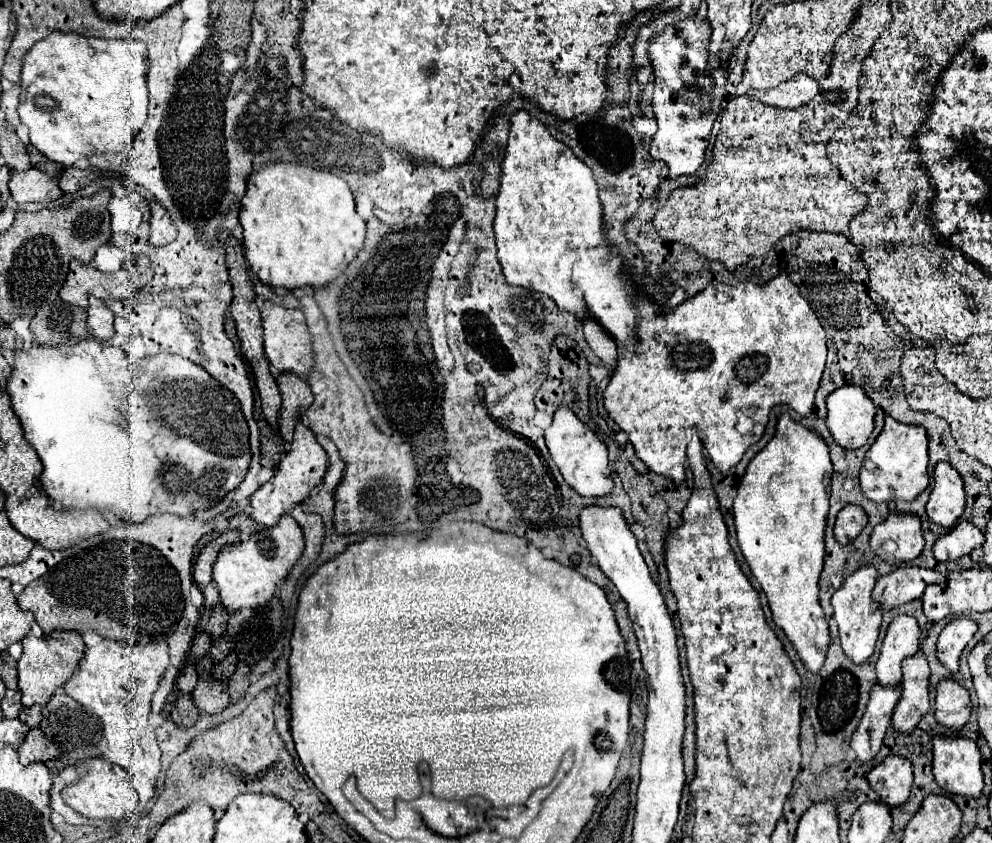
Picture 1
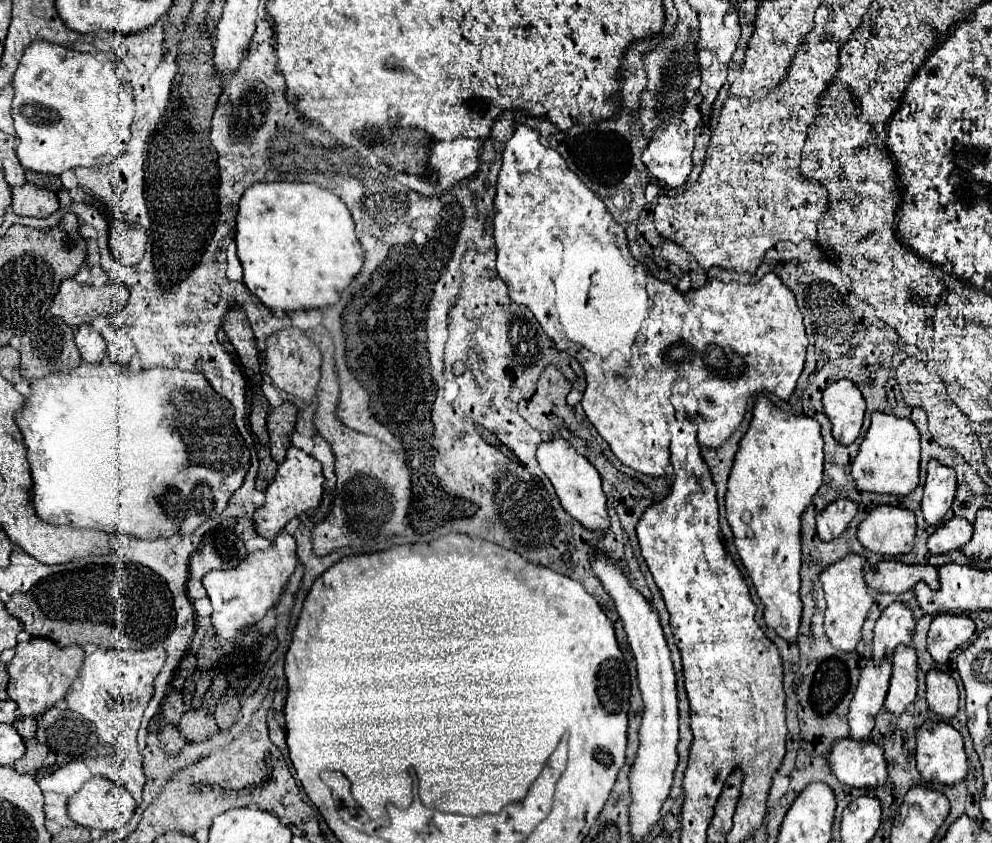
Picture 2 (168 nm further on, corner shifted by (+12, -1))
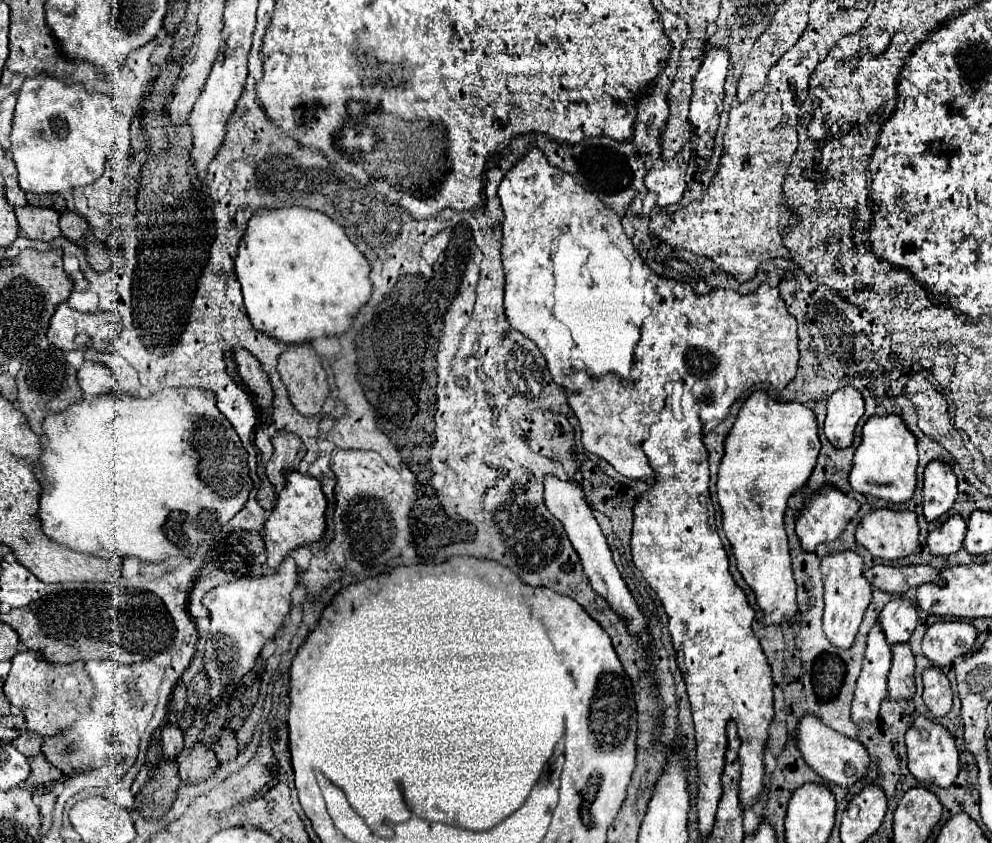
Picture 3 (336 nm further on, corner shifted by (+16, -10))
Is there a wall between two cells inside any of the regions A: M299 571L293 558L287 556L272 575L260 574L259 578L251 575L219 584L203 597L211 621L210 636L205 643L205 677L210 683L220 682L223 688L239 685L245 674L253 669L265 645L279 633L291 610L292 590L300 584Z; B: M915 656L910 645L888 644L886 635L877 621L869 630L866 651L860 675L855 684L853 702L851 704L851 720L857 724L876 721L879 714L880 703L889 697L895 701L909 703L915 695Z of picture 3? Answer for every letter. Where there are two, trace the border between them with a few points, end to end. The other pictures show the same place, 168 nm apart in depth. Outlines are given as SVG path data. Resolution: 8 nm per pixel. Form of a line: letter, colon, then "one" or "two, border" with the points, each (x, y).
A: one
B: two, border (892, 645), (890, 649), (890, 666), (886, 676), (888, 696)

